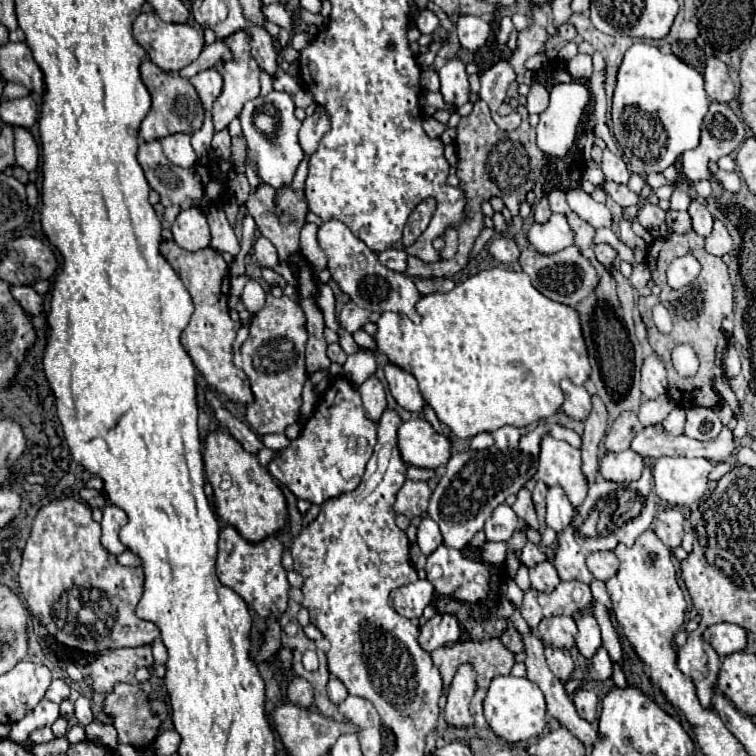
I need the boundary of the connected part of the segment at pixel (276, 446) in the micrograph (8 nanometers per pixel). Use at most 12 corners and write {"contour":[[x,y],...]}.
{"contour":[[285,434],[263,436],[263,444],[271,450],[289,446]]}

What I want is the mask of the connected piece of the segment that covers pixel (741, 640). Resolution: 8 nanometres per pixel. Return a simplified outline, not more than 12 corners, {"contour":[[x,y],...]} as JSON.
{"contour":[[721,622],[705,630],[719,656],[745,650],[747,630]]}

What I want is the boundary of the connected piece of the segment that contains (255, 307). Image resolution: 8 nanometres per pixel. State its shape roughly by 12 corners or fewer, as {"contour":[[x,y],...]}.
{"contour":[[247,282],[241,294],[249,314],[257,314],[265,304],[259,282]]}

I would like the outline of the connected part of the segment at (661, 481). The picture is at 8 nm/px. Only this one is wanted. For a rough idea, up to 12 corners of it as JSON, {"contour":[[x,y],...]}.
{"contour":[[663,456],[653,466],[657,496],[691,506],[709,490],[705,458]]}

